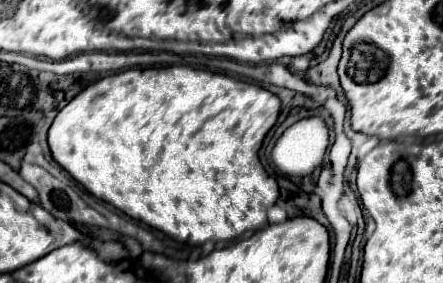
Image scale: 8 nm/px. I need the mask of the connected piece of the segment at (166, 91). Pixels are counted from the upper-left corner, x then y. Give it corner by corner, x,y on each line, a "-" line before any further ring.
174,65
174,67
160,67
160,69
128,69
122,73
114,73
108,75
92,85
88,85
86,89
82,89
54,119
50,131
48,131
48,145
54,153
54,159
78,181
82,183
94,197
108,201
110,205
114,205
116,209
120,209
122,213
130,215
132,219
138,219
146,225
150,225
152,229
158,229
166,235
170,235
172,239
180,241
180,243
188,243
188,245
202,245
204,241
212,239
212,241
230,241
236,239
240,235
244,235
246,231
256,231
260,227
266,225
266,213
268,209
276,203
278,199
278,183
274,177
270,177
260,159
258,159
258,149
262,147
262,141
266,137
266,133
274,127
274,123
278,121
280,115
280,99
270,93
268,89
262,89
260,85
254,83
246,83
228,75
220,75
220,73
210,73
210,71
202,71
202,69
192,69
192,67
184,67
184,65

